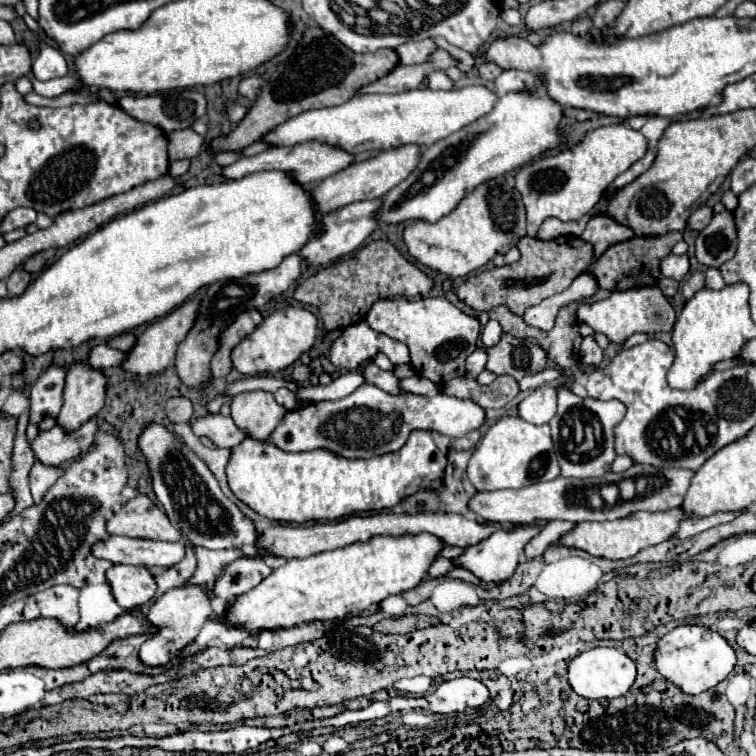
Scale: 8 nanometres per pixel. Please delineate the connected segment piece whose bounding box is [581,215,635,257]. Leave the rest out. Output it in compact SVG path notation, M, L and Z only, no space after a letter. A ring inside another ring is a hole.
M603 215L593 217L587 223L587 227L585 227L583 235L581 235L583 241L587 241L587 243L593 245L593 255L595 257L601 257L611 245L629 241L633 237L635 237L635 233L631 229L627 229L625 225L619 225L613 219L603 217Z

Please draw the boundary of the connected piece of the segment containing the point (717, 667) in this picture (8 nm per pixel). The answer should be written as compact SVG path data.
M681 625L659 639L655 651L657 671L683 693L699 695L721 683L735 667L735 651L719 633L701 625Z

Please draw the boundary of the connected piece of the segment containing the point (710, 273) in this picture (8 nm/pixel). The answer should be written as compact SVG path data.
M709 267L709 269L707 269L707 273L705 273L705 285L707 285L709 289L723 289L723 287L725 287L719 269L715 269L715 267Z

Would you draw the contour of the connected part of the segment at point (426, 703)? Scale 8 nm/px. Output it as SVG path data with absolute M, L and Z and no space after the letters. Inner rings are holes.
M459 677L441 683L439 691L431 695L409 699L409 707L413 703L413 707L421 707L431 713L455 713L455 711L461 713L465 709L481 707L487 699L489 689L481 681Z

